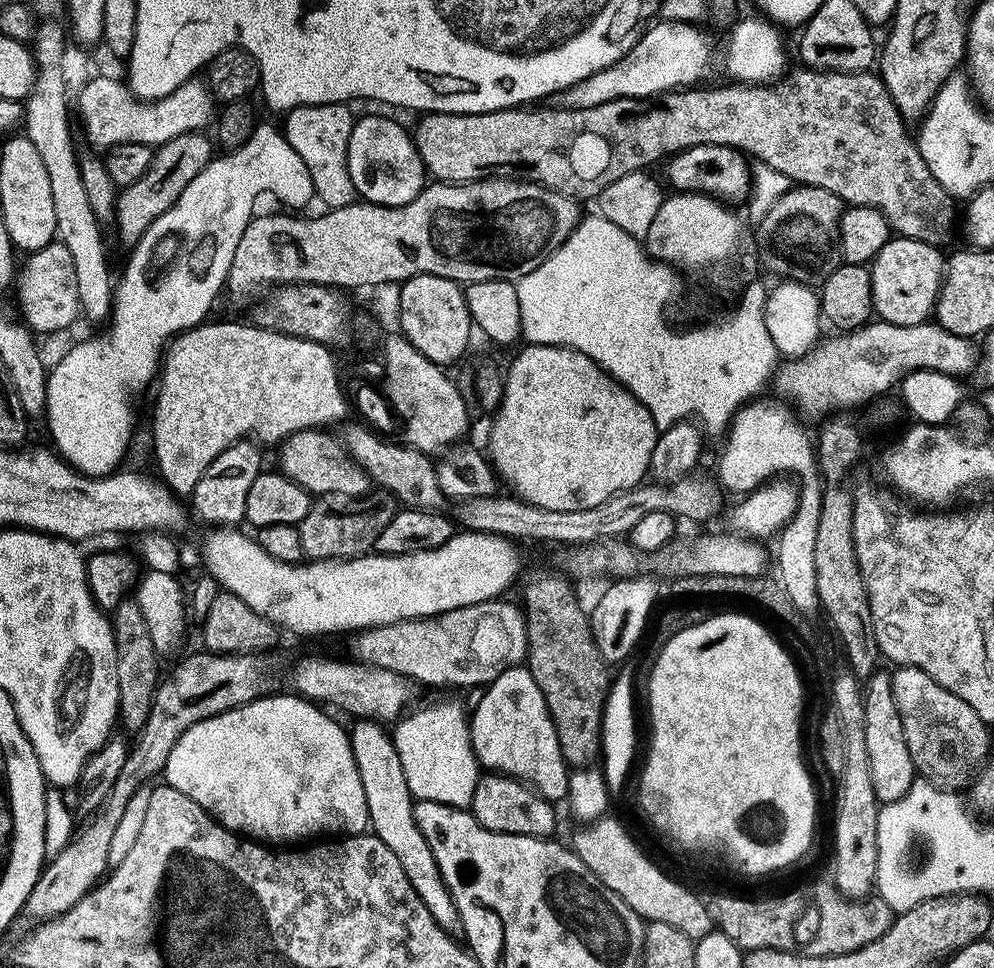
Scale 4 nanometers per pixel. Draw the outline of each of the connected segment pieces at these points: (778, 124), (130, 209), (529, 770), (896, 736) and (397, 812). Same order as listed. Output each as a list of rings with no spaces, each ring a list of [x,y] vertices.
[[[800,70],[797,76],[789,75],[779,82],[770,84],[751,84],[747,86],[734,86],[736,88],[708,88],[704,86],[689,87],[687,90],[675,90],[659,98],[653,99],[645,112],[640,112],[642,106],[639,99],[616,100],[604,102],[602,105],[590,109],[566,109],[556,108],[554,112],[528,112],[527,107],[503,108],[497,112],[429,112],[419,117],[416,128],[414,127],[414,139],[416,148],[424,162],[427,175],[440,182],[454,184],[467,184],[469,180],[487,180],[489,178],[507,178],[509,180],[526,180],[529,184],[541,184],[543,188],[554,190],[563,196],[571,196],[577,202],[584,200],[595,201],[600,192],[606,190],[612,182],[625,178],[635,172],[643,173],[651,164],[656,164],[660,159],[671,157],[678,152],[685,152],[696,144],[721,144],[724,147],[740,149],[749,157],[755,158],[761,163],[768,164],[775,171],[780,171],[793,185],[807,186],[830,190],[839,200],[843,200],[848,206],[869,206],[879,208],[887,218],[891,231],[899,237],[907,240],[926,242],[939,248],[951,240],[954,230],[954,204],[955,199],[949,195],[937,178],[935,171],[926,163],[921,154],[919,145],[911,140],[906,127],[907,123],[900,119],[896,109],[896,103],[892,101],[892,95],[888,93],[887,86],[879,75],[867,72],[814,72]]]
[[[191,132],[159,145],[155,149],[150,170],[117,195],[114,224],[120,227],[120,236],[128,246],[135,245],[154,218],[178,202],[182,190],[186,190],[186,186],[190,186],[190,182],[194,182],[194,178],[198,178],[198,174],[202,174],[204,167],[214,159],[212,144],[206,137],[204,132]]]
[[[517,666],[507,669],[479,694],[481,694],[480,701],[477,702],[476,709],[471,709],[470,712],[472,750],[479,767],[522,780],[549,802],[563,801],[568,795],[570,765],[564,760],[558,744],[558,734],[548,713],[546,698],[542,698],[542,690],[538,690],[538,682],[534,682],[527,667]]]
[[[877,670],[867,677],[866,687],[862,692],[864,705],[864,741],[870,774],[874,782],[874,794],[881,805],[901,800],[913,786],[918,773],[910,758],[910,750],[906,746],[906,734],[902,730],[902,718],[898,714],[898,706],[892,693],[892,677],[884,670]]]
[[[360,718],[350,728],[352,753],[358,766],[358,774],[362,778],[362,790],[366,794],[368,807],[368,823],[371,835],[377,836],[394,854],[398,854],[398,862],[402,862],[402,874],[414,886],[418,898],[430,910],[434,922],[443,932],[456,934],[461,931],[460,915],[454,906],[451,890],[446,886],[442,874],[438,870],[438,862],[430,850],[430,842],[422,834],[416,824],[414,797],[403,772],[403,764],[389,729],[374,719]]]

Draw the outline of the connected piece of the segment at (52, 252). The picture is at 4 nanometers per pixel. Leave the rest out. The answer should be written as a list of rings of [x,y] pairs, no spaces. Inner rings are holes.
[[[53,242],[40,251],[31,253],[27,259],[25,266],[23,263],[19,269],[18,283],[14,288],[14,296],[20,299],[19,315],[23,323],[36,334],[60,332],[63,328],[70,327],[81,311],[79,294],[76,293],[75,266],[70,250],[61,242]]]

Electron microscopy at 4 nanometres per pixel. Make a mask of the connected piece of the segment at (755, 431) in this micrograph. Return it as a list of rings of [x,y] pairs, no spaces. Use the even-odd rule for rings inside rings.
[[[752,400],[743,405],[729,423],[728,440],[718,462],[718,478],[730,492],[751,493],[769,481],[778,472],[796,472],[799,477],[812,476],[816,472],[816,448],[803,424],[794,416],[787,403],[768,400]]]

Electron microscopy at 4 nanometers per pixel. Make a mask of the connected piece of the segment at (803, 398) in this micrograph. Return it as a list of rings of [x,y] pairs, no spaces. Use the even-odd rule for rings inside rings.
[[[869,322],[859,330],[849,331],[847,334],[836,334],[833,340],[820,342],[812,351],[800,359],[789,359],[779,365],[774,376],[774,388],[781,392],[783,399],[788,402],[797,400],[804,412],[824,412],[832,414],[835,408],[852,408],[871,396],[880,396],[883,392],[894,389],[904,377],[916,371],[938,371],[944,375],[963,378],[968,371],[975,369],[978,364],[978,348],[966,336],[958,336],[941,328],[936,322],[923,324],[888,324],[883,322]]]

